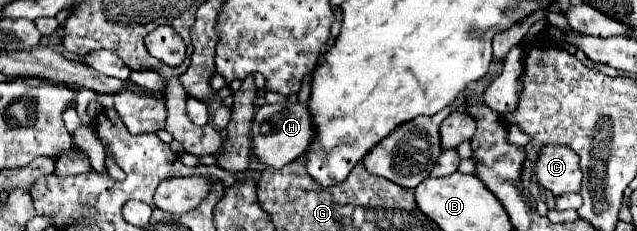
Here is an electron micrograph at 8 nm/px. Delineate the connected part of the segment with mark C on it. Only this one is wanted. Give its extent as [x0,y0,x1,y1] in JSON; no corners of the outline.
[532,144,582,196]

